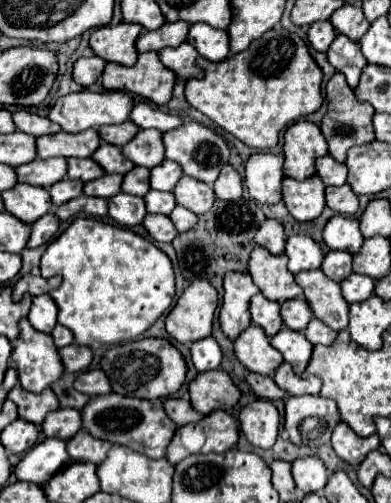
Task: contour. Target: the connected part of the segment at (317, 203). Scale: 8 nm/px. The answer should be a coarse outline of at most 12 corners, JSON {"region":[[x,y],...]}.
{"region":[[318,175],[284,177],[282,201],[296,221],[314,221],[326,205]]}

